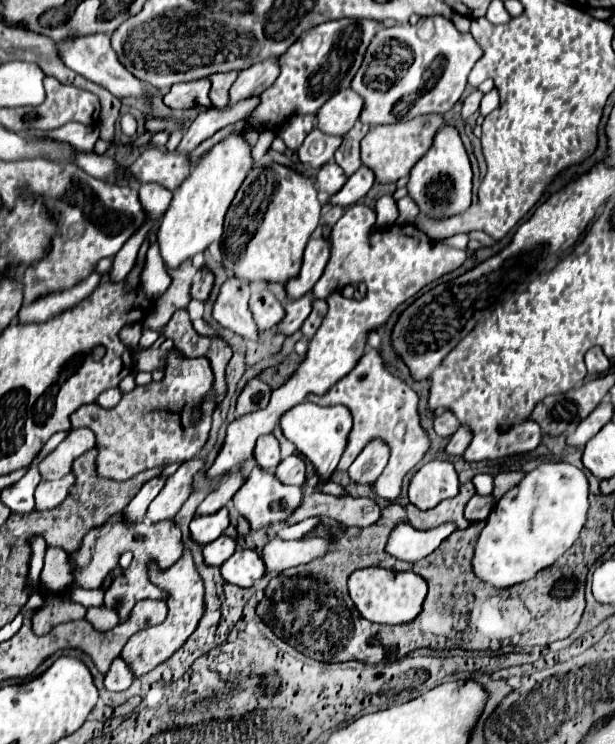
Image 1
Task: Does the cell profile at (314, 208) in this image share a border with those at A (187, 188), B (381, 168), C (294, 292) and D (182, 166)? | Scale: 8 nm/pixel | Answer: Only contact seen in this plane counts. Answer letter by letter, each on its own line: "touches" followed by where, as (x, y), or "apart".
A: touches (231, 202)
B: apart
C: touches (301, 261)
D: apart

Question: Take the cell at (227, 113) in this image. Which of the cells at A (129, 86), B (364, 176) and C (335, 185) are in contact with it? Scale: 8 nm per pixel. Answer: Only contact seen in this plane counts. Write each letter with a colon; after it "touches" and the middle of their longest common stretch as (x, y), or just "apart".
A: apart
B: apart
C: apart

